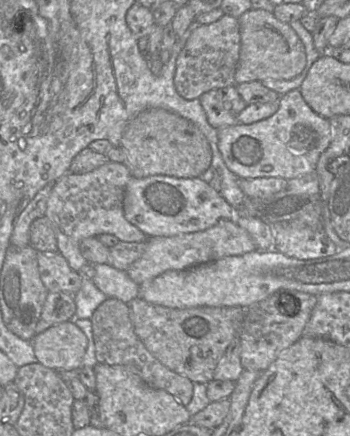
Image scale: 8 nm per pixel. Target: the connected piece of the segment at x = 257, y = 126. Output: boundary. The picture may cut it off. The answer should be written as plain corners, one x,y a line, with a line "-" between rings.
299,89
281,95
278,102
278,110
266,119
218,129
218,147
224,163
239,178
291,180
315,172
320,155
329,146
332,139
329,119
313,111

